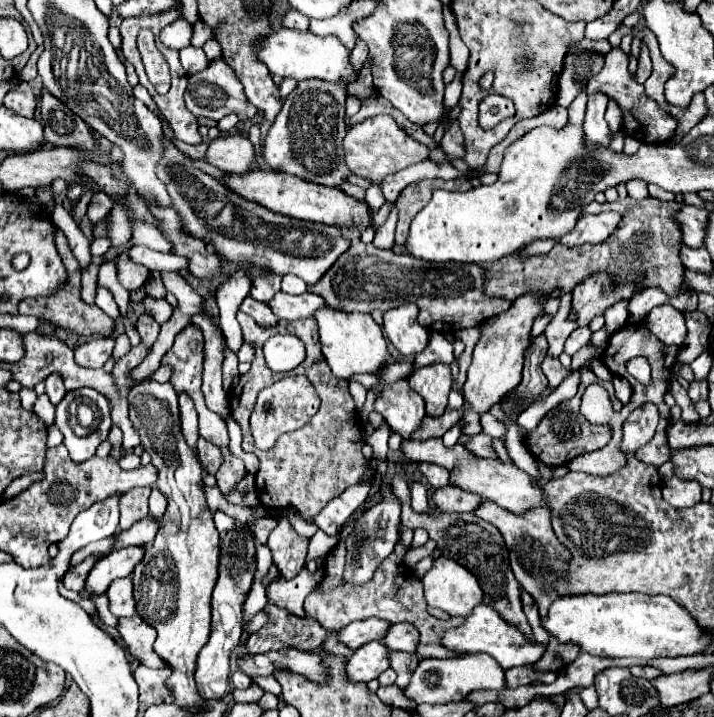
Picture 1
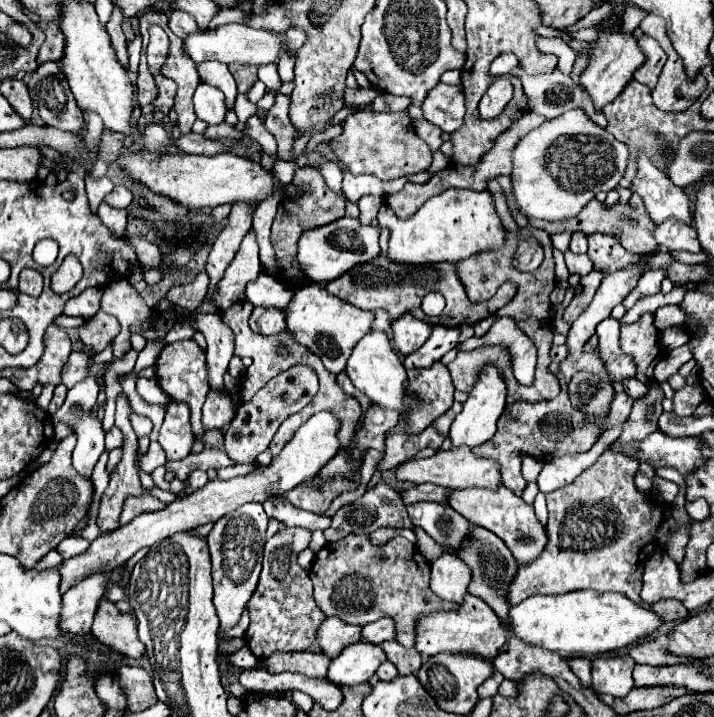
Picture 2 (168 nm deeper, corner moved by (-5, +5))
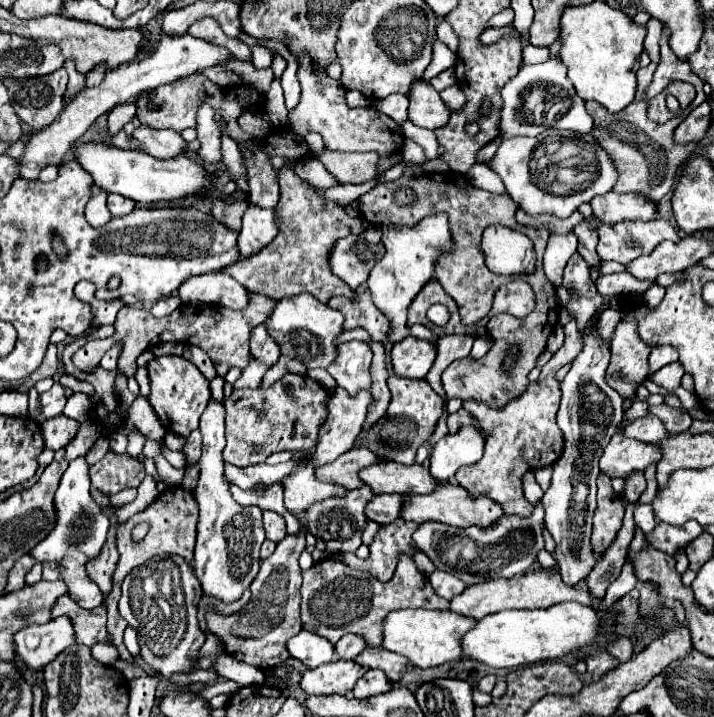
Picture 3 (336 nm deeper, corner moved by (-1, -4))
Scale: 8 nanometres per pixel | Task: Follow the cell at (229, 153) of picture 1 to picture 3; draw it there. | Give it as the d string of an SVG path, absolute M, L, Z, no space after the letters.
M138 127L132 131L132 137L140 141L142 151L158 157L168 159L184 153L186 141L172 129L152 129L152 127Z

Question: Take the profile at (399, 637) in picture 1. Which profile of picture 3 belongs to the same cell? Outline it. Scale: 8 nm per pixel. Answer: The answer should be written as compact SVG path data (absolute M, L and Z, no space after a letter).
M344 635L336 645L334 651L338 655L338 659L356 659L356 655L360 655L360 651L364 651L366 643L358 637L358 635Z

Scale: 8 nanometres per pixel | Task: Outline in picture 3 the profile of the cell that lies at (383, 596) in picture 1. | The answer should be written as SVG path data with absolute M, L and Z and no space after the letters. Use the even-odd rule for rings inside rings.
M326 557L314 563L310 569L302 571L302 603L300 621L302 629L312 631L330 643L336 643L342 635L360 635L368 647L380 647L380 619L394 609L406 607L426 607L426 609L448 609L448 601L438 597L428 583L428 577L416 569L412 559L400 559L394 577L388 583L380 583L368 573L344 567L340 559ZM372 587L370 599L368 591Z

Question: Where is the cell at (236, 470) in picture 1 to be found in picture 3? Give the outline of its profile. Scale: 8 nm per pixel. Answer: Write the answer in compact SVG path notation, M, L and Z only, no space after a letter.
M290 373L268 389L234 389L222 405L226 409L224 461L238 467L262 463L276 451L314 451L318 443L318 429L328 417L326 389L306 375L302 377Z

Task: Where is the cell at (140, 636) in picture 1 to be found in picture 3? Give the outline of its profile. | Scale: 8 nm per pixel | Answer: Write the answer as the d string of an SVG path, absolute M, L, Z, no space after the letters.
M62 595L52 607L52 619L66 615L72 621L76 643L82 645L96 645L96 643L110 643L106 631L106 607L96 609L82 609L68 595Z

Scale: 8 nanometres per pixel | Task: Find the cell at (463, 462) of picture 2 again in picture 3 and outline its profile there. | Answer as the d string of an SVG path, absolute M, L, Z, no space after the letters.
M374 463L364 467L358 473L360 481L372 489L372 493L420 493L426 495L436 487L436 479L428 475L428 469L422 465L402 465L402 463Z

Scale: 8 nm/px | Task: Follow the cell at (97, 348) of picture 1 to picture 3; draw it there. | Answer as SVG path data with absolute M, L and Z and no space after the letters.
M54 383L54 387L42 395L38 395L40 401L40 415L36 417L38 423L52 419L56 415L62 413L64 405L66 405L66 397L64 397L64 387L60 383Z

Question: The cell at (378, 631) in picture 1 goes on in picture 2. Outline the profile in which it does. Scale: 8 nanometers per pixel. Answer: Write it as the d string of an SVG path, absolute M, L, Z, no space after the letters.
M326 618L320 630L318 644L324 654L328 654L330 658L336 658L346 646L352 646L360 640L362 640L362 626L346 624L340 618Z

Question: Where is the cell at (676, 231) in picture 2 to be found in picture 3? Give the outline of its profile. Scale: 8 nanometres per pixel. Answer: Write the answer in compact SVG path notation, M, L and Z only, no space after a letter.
M664 219L650 221L620 221L598 227L596 253L602 261L616 261L628 265L630 261L652 253L662 241L680 239L676 229Z

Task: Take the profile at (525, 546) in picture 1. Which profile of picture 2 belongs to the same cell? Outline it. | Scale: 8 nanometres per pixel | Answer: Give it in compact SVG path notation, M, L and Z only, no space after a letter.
M468 488L468 490L452 490L448 504L460 512L466 520L470 520L472 524L484 526L488 530L492 530L496 536L500 536L510 552L514 554L514 558L520 564L530 564L534 562L544 546L548 544L548 534L544 524L536 518L534 508L530 504L526 504L522 498L518 498L516 494L512 494L512 490L508 488L500 488L500 490L480 490L480 488Z

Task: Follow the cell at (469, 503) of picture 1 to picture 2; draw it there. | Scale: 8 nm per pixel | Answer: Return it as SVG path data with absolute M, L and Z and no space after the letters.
M420 484L410 490L402 490L402 498L406 506L412 502L420 502L420 500L430 500L430 502L438 502L446 506L448 496L450 496L450 490L444 490L442 486L432 486L432 484Z

